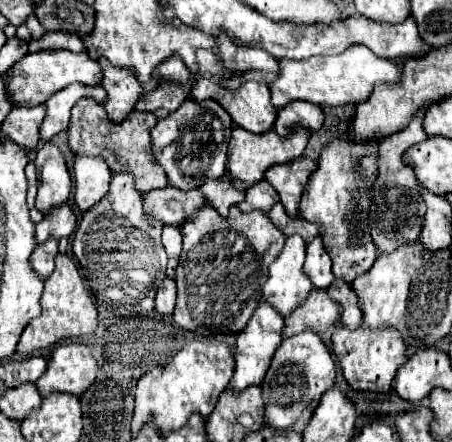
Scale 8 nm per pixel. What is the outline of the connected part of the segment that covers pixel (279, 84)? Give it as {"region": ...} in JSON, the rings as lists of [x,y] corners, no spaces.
{"region":[[[353,45],[351,49],[347,49],[341,55],[317,55],[317,57],[309,57],[303,61],[279,61],[281,65],[281,73],[279,75],[271,75],[271,77],[261,77],[259,73],[247,73],[247,77],[251,79],[263,79],[267,81],[269,89],[271,89],[271,103],[281,109],[283,105],[287,105],[289,101],[301,99],[301,101],[309,101],[315,105],[357,105],[367,101],[367,97],[371,97],[373,87],[381,81],[381,83],[399,83],[401,81],[401,69],[397,63],[389,61],[389,59],[381,59],[375,57],[375,53],[371,53],[371,49],[367,49],[365,45]]]}

